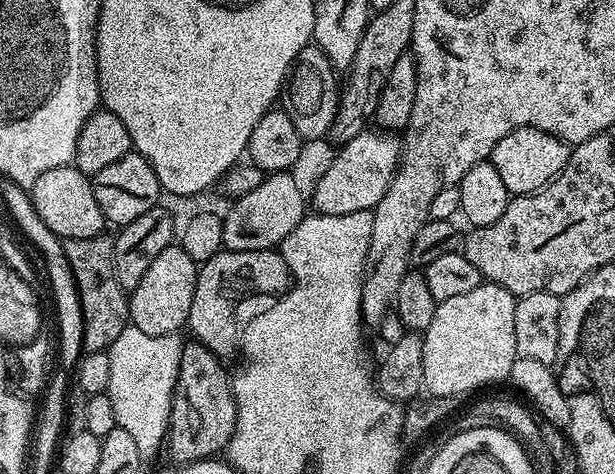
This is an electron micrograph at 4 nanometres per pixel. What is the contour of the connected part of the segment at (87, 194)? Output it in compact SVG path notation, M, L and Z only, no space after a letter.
M70 164L51 168L51 172L43 172L39 180L31 187L31 197L35 204L35 212L39 212L39 220L51 228L58 238L90 238L102 233L107 223L99 208L99 200L95 200L95 192L90 175L79 172Z

